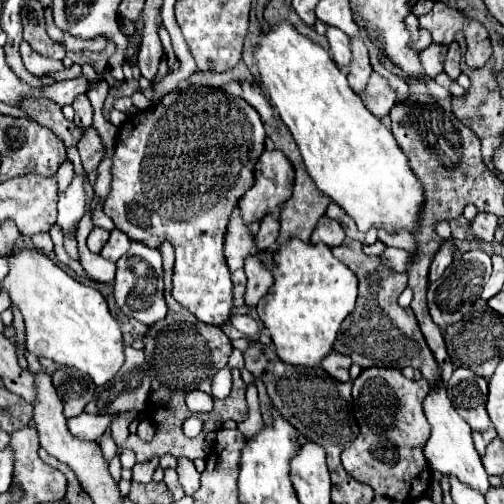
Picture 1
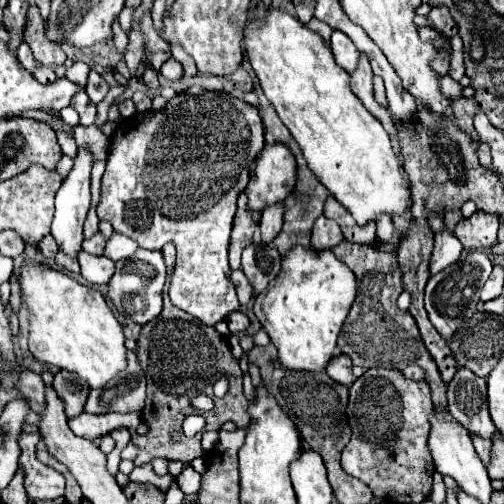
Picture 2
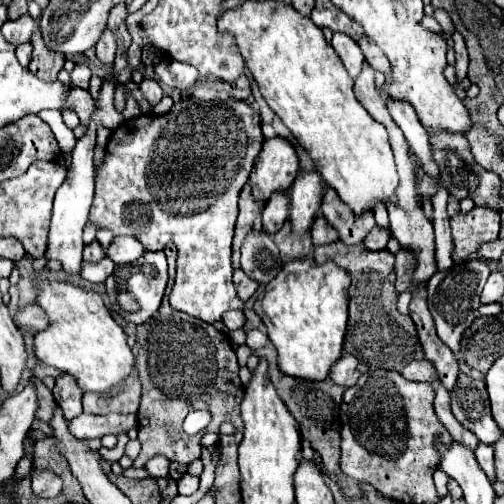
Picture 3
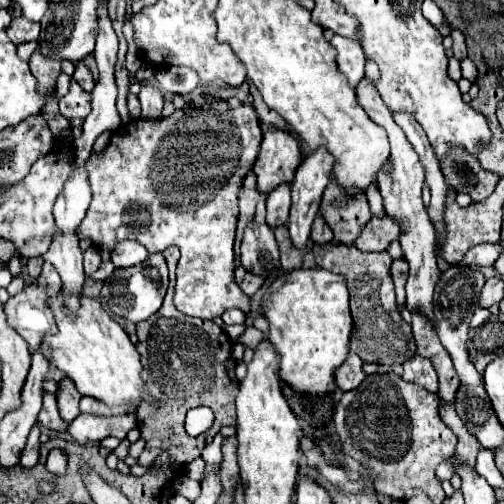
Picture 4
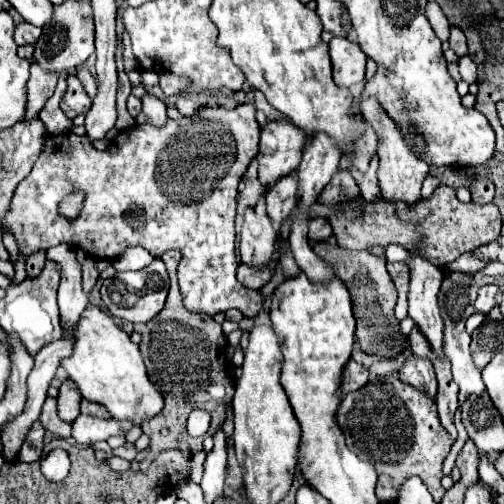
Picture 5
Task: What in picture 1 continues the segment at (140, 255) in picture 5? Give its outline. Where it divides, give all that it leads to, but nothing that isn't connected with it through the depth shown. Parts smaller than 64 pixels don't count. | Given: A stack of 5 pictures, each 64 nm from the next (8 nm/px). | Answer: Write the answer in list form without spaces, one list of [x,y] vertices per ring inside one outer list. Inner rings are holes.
[[[112,230],[110,232],[110,240],[106,242],[106,246],[102,248],[102,256],[116,262],[122,254],[126,254],[130,248],[130,238],[126,234],[122,234],[120,230]]]

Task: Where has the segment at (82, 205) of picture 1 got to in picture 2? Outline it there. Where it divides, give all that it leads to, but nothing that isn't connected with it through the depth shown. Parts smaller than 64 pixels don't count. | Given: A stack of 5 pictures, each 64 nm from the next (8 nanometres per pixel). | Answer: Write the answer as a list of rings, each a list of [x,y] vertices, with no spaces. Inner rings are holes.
[[[80,146],[78,154],[74,158],[74,168],[70,174],[64,178],[60,190],[56,192],[56,214],[52,220],[52,236],[58,244],[58,250],[70,258],[78,258],[78,252],[82,248],[84,236],[82,236],[82,226],[86,220],[86,214],[90,210],[90,170],[92,170],[92,150],[88,146]]]

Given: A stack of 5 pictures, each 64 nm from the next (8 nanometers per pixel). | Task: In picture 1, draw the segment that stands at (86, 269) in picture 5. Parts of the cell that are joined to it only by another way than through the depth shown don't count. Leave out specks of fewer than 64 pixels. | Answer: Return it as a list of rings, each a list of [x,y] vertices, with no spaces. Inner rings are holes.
[[[94,228],[92,232],[90,232],[90,236],[88,236],[88,240],[86,240],[86,244],[88,244],[88,250],[90,252],[100,252],[102,248],[104,248],[104,244],[108,242],[108,232],[106,230],[102,230],[102,228]]]

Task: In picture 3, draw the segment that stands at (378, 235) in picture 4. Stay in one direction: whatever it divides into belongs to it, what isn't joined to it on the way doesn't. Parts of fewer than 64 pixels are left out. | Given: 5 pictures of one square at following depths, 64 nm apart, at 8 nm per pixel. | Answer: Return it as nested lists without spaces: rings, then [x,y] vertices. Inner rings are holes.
[[[374,226],[372,228],[372,232],[364,238],[364,246],[368,248],[368,250],[384,250],[386,248],[386,242],[392,238],[392,234],[390,234],[390,228],[382,228],[382,226]]]

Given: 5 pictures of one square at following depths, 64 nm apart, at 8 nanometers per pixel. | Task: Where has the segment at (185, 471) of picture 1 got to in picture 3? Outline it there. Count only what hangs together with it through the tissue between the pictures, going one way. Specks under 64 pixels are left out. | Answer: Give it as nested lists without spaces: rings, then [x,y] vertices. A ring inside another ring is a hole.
[[[184,474],[184,476],[178,480],[178,494],[194,494],[196,490],[198,490],[198,478],[196,478],[196,476]]]

